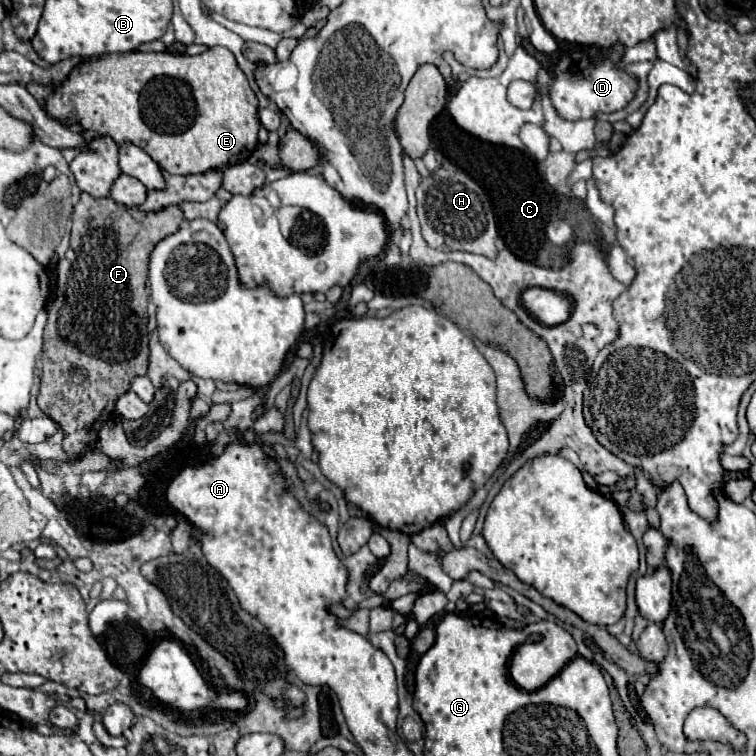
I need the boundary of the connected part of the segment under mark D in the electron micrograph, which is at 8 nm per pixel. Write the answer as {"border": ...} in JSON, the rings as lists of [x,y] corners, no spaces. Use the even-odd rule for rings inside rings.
{"border":[[[619,44],[613,46],[611,56],[603,58],[597,64],[593,64],[588,55],[581,50],[561,56],[561,60],[553,70],[553,82],[549,92],[559,116],[567,120],[581,120],[581,118],[591,118],[597,112],[615,112],[627,106],[627,102],[633,98],[637,90],[637,80],[615,66],[615,60],[619,58],[621,50],[623,46]]]}

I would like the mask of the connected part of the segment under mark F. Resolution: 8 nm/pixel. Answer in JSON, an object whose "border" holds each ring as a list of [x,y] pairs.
{"border":[[[81,194],[79,204],[73,210],[73,228],[71,228],[71,248],[67,250],[67,254],[59,260],[57,264],[57,296],[49,308],[49,320],[45,326],[45,338],[43,338],[43,370],[41,370],[41,388],[39,388],[39,396],[37,396],[37,404],[39,408],[53,418],[61,428],[63,428],[63,448],[67,454],[71,456],[81,456],[81,452],[87,446],[95,446],[97,442],[97,434],[103,426],[103,422],[111,416],[115,418],[115,398],[119,398],[119,394],[125,394],[129,390],[131,378],[135,374],[145,374],[147,372],[147,362],[149,362],[149,338],[147,338],[147,268],[149,268],[149,254],[155,248],[155,244],[159,240],[163,240],[165,236],[173,234],[175,230],[179,230],[183,222],[183,212],[179,206],[167,206],[159,212],[143,212],[139,208],[127,208],[123,204],[113,202],[111,198],[91,198],[89,194]]]}

